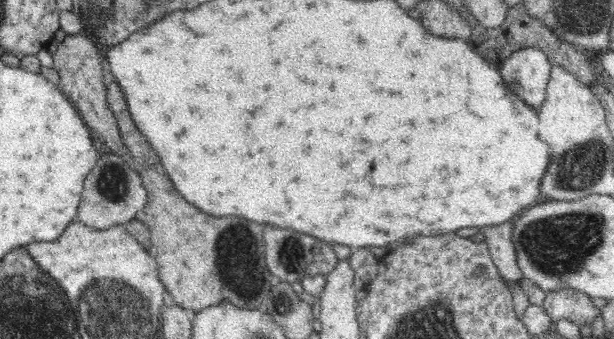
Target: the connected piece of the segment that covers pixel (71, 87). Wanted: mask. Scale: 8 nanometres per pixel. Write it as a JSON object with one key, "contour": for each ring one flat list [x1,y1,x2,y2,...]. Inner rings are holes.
{"contour":[[90,34,67,36,52,54,53,68,60,75,58,85,69,95,83,121,101,135,107,147,118,157,128,158,127,146,123,143,117,120,107,102,106,86,103,84,103,58,96,40]]}

